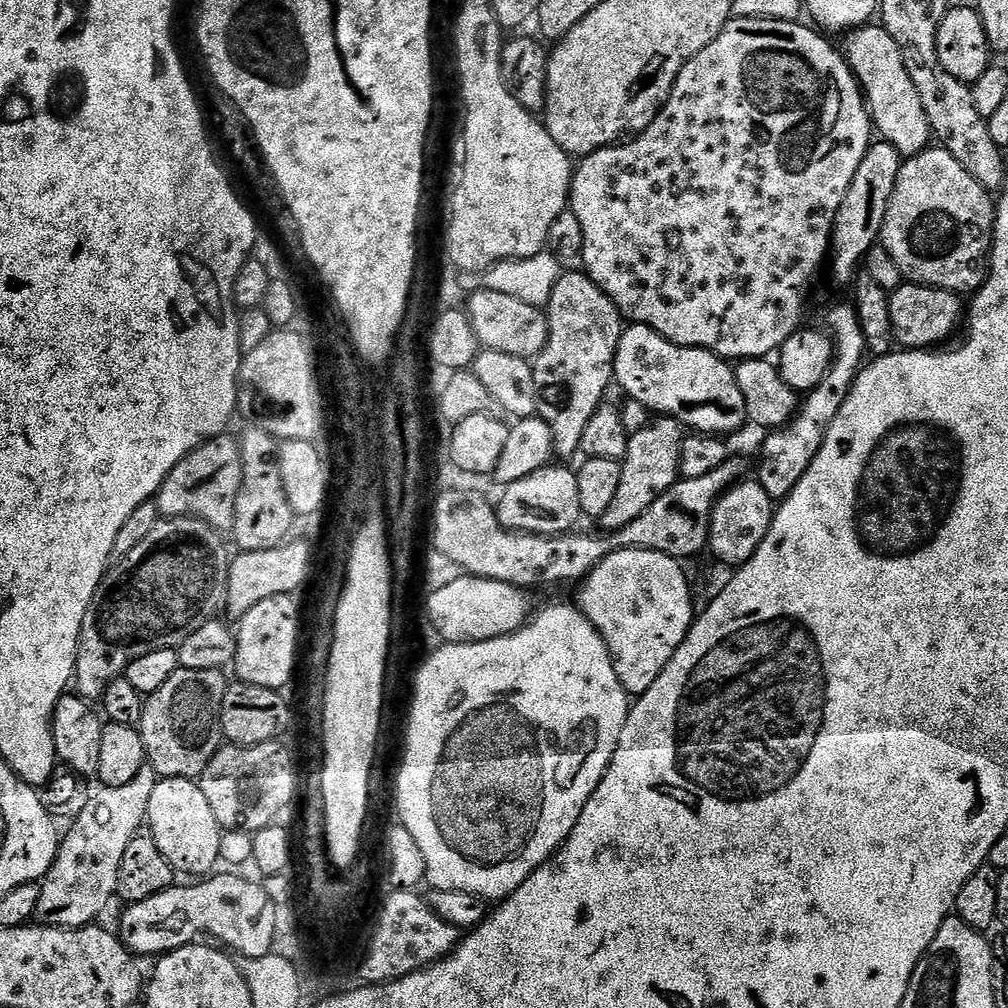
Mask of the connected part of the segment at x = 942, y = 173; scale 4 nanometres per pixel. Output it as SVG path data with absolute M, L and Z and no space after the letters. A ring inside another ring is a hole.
M929 146L916 156L907 157L898 170L898 182L886 206L886 218L880 231L879 243L898 262L898 270L905 281L944 288L957 294L975 293L988 275L988 261L992 250L992 227L996 225L996 206L993 193L987 192L966 170L958 158L942 146Z

